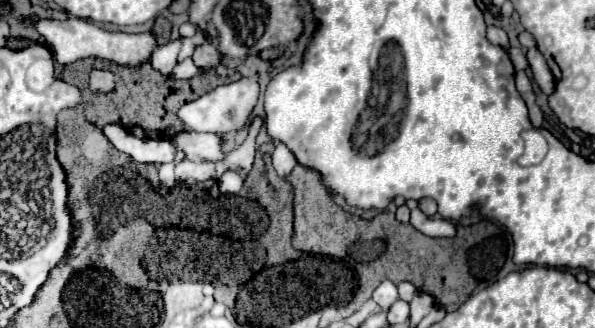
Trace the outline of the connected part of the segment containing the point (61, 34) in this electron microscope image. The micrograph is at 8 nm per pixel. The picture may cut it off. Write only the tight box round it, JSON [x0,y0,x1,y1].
[24,16,156,66]

